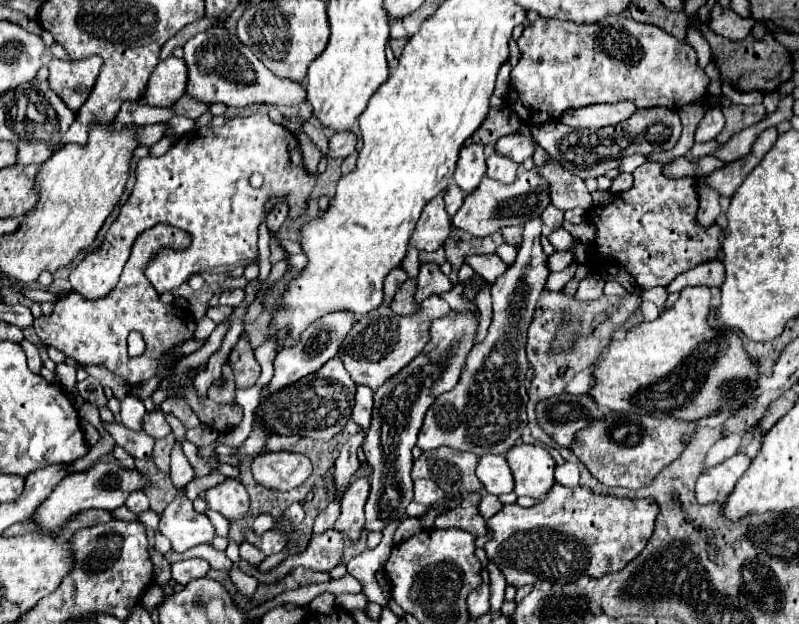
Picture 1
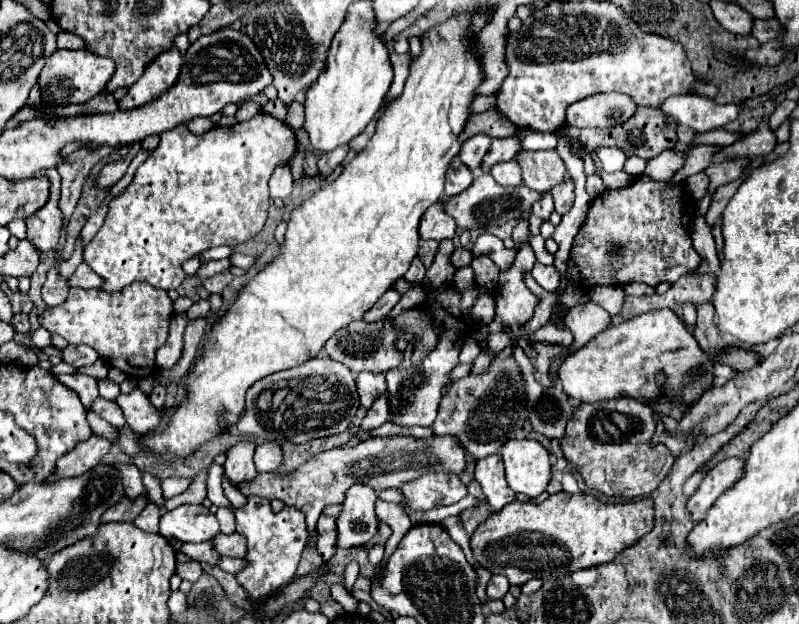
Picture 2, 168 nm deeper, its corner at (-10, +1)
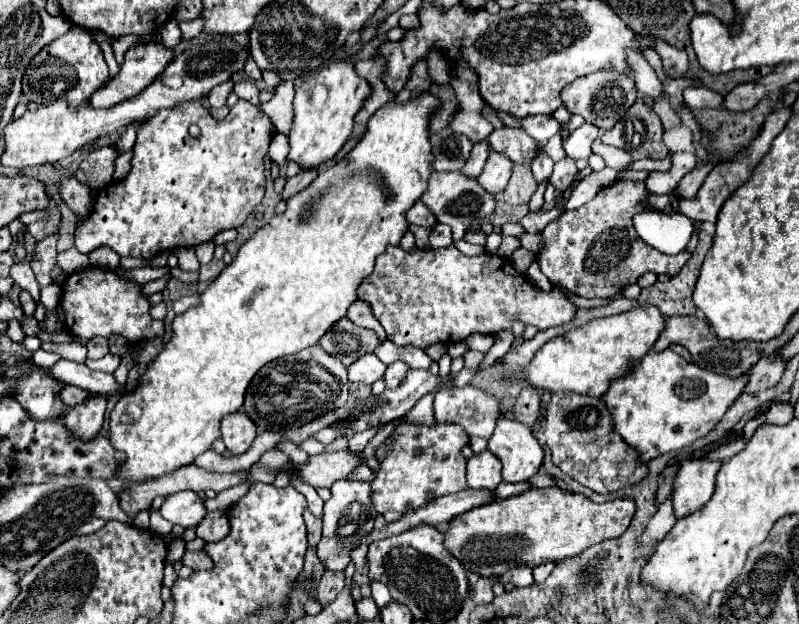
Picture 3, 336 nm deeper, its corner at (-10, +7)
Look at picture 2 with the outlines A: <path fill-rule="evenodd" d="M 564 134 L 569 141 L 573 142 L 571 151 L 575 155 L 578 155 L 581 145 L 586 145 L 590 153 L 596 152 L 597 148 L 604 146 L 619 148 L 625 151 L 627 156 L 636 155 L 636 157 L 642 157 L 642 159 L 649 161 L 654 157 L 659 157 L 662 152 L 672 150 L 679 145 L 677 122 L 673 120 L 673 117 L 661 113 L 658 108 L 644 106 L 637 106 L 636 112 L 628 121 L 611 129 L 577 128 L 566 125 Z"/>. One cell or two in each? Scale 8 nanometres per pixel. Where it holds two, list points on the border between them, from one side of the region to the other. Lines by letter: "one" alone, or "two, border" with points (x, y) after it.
A: one

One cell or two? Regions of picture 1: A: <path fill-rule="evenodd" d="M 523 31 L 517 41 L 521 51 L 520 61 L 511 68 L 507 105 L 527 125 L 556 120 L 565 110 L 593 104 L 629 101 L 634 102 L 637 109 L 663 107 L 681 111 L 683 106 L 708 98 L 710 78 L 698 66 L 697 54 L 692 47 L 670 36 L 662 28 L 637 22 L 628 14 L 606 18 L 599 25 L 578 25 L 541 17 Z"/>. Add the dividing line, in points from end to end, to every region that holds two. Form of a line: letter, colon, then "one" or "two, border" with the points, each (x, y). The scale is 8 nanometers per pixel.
A: one

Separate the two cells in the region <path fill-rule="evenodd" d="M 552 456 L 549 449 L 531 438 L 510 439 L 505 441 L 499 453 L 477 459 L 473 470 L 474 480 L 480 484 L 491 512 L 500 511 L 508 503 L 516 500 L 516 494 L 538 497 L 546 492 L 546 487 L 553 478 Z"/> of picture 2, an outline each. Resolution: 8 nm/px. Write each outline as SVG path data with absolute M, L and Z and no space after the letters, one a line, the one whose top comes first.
M531 438L505 441L499 452L504 463L506 481L513 493L538 497L546 492L553 478L549 449Z
M499 453L477 459L473 476L477 484L480 484L491 512L500 511L508 503L516 500L516 493L508 487L504 463Z

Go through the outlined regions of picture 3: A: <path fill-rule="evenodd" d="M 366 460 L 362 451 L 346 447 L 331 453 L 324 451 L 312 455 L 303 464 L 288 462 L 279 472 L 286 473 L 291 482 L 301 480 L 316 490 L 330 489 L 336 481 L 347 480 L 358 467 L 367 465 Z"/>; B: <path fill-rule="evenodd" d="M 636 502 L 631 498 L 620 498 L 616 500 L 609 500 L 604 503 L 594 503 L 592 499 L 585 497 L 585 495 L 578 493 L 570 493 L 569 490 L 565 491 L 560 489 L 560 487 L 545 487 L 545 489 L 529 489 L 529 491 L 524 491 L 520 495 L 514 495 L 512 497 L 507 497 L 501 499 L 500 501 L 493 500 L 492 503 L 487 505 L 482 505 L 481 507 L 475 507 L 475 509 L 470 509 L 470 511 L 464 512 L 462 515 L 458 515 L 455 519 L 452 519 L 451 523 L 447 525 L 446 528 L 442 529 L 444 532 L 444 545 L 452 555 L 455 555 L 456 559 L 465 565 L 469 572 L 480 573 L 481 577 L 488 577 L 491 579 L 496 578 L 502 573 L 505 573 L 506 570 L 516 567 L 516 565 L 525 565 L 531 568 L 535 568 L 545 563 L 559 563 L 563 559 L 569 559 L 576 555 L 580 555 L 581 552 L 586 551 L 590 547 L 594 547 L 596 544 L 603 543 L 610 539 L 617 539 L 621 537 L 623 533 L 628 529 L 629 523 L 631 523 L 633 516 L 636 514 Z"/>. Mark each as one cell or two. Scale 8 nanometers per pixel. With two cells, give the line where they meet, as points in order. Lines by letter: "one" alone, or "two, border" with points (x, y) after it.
A: one
B: one

